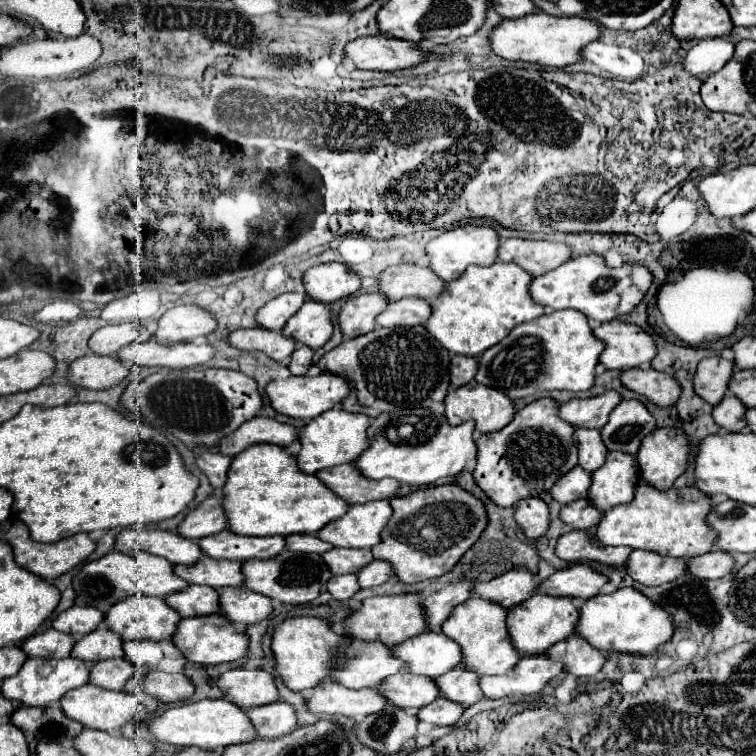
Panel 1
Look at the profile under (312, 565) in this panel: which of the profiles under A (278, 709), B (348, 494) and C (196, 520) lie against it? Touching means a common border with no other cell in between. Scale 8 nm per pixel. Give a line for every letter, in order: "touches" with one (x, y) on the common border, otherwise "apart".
A: apart
B: apart
C: apart

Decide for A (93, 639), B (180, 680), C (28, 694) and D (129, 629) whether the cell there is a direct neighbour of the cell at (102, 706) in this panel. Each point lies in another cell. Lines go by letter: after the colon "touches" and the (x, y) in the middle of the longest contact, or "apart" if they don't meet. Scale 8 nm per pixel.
A: apart
B: touches (143, 693)
C: touches (73, 688)
D: apart

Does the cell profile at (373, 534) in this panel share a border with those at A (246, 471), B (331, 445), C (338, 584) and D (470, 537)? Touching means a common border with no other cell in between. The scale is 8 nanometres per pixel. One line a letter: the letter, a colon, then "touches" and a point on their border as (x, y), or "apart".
A: touches (333, 520)
B: apart
C: apart
D: touches (385, 525)

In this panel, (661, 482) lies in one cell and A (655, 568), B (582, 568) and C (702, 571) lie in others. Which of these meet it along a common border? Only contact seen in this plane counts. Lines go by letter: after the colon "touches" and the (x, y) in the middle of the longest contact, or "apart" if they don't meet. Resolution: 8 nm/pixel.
A: apart
B: apart
C: apart

